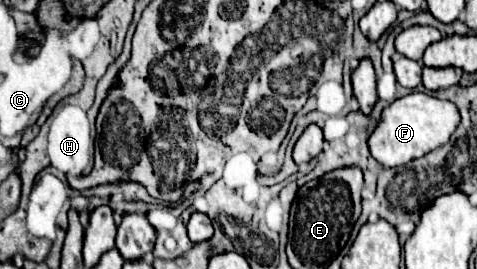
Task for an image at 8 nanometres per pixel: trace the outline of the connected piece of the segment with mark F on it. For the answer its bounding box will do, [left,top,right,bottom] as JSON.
[369,92,459,168]

